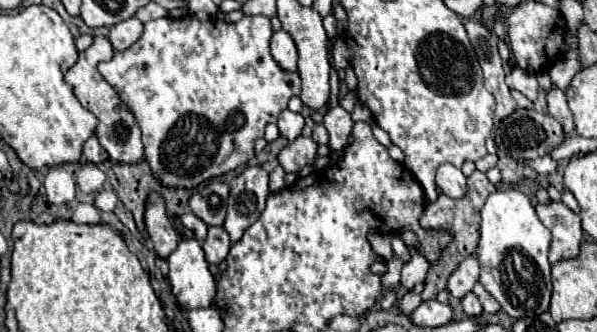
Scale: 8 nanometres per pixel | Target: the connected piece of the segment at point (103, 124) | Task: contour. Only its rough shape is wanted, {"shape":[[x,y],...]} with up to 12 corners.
{"shape":[[107,38],[79,52],[65,72],[83,108],[99,120],[97,138],[115,162],[143,160],[141,130],[99,62]]}

